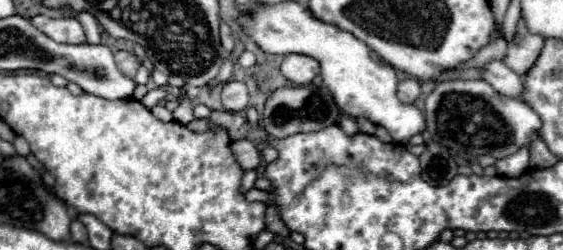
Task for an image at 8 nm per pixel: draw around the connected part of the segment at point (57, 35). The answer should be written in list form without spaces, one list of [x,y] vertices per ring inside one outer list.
[[[33,16],[31,24],[39,28],[45,36],[51,36],[55,42],[63,44],[83,44],[85,34],[81,24],[75,18],[47,18],[47,16]]]

